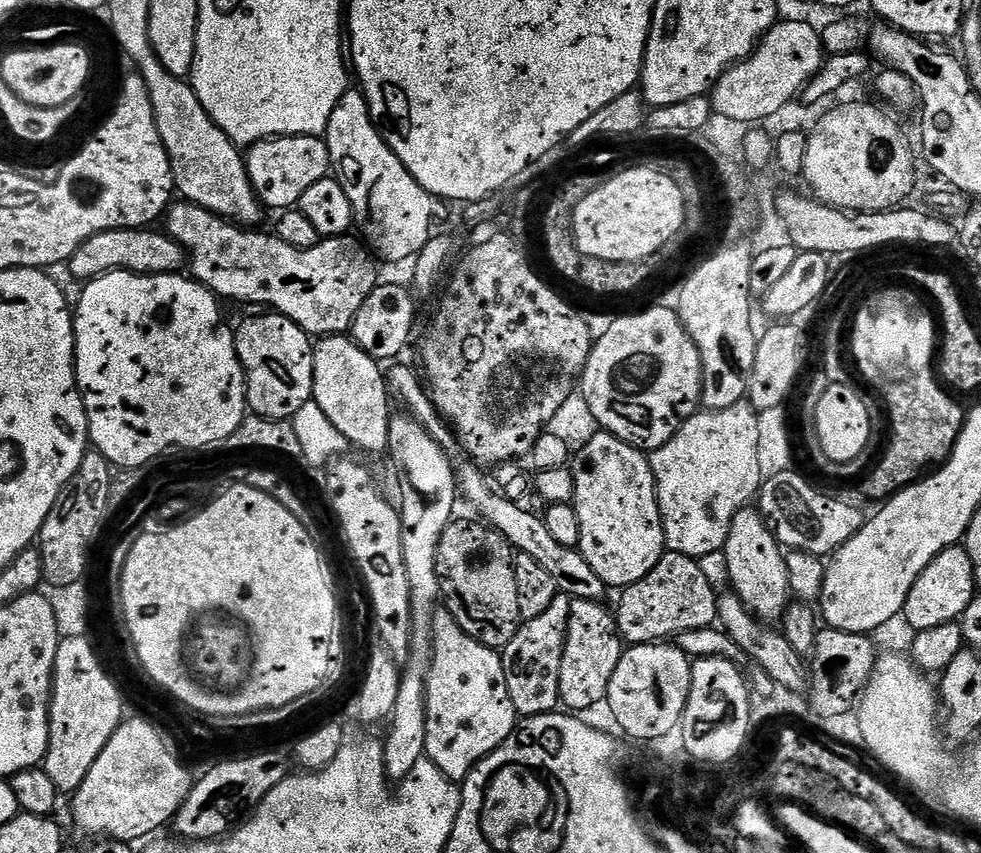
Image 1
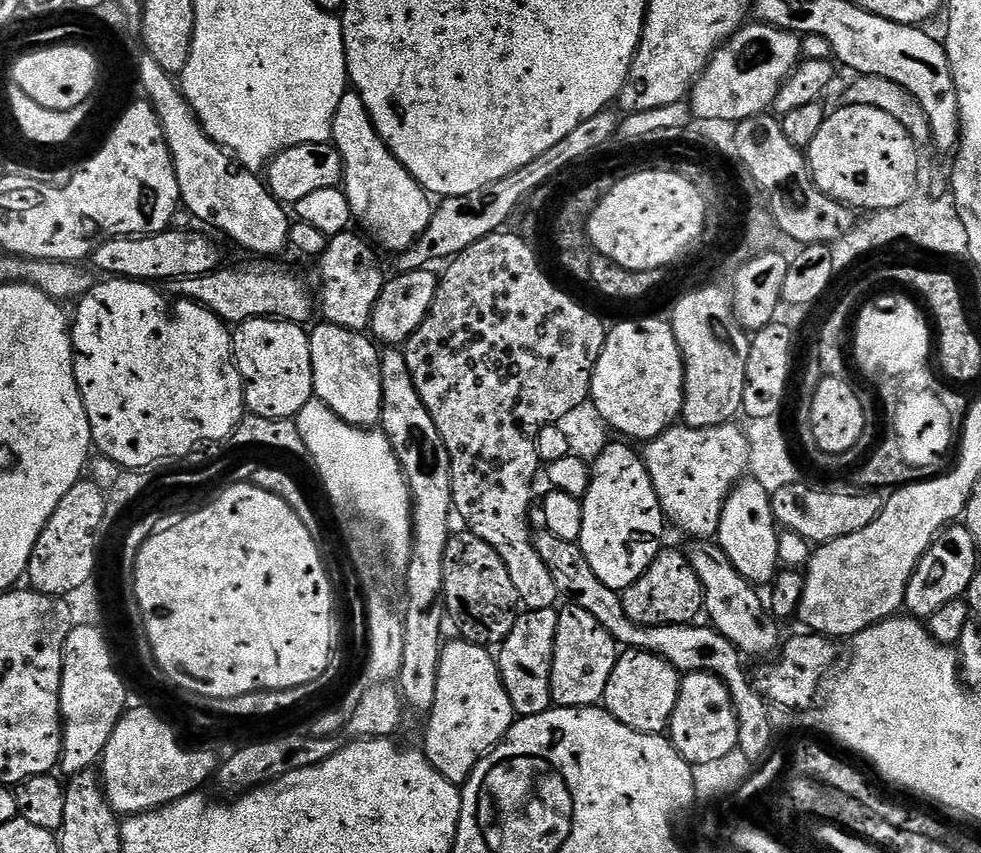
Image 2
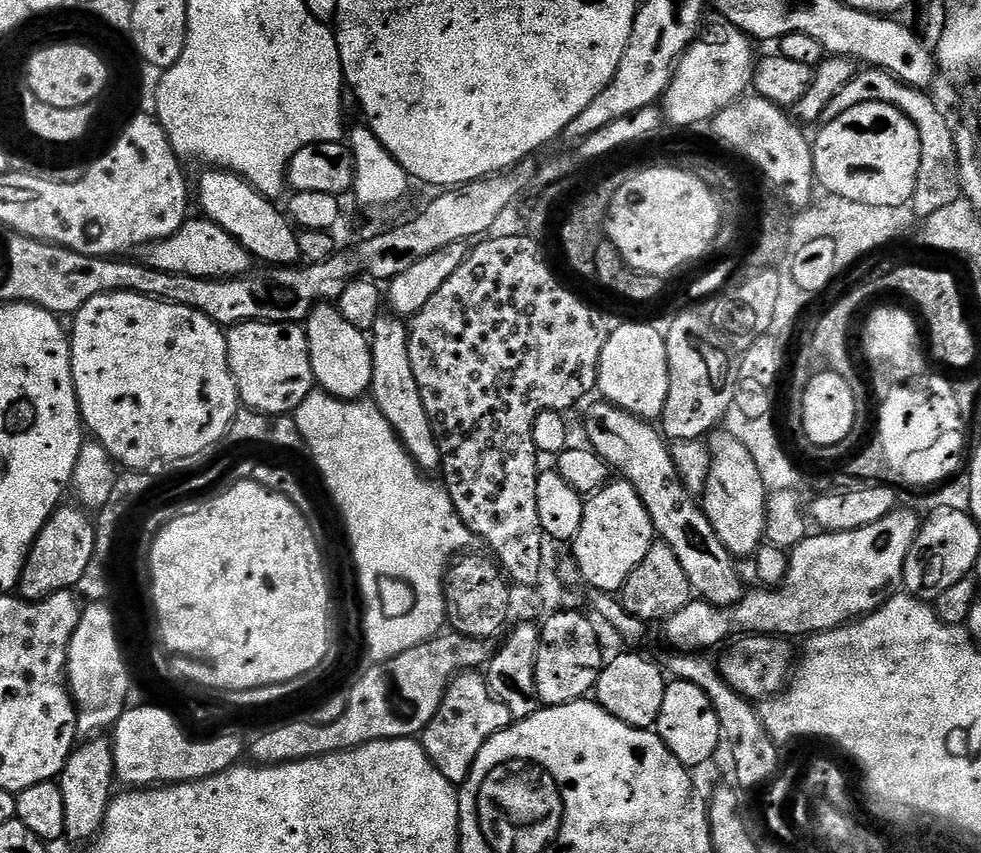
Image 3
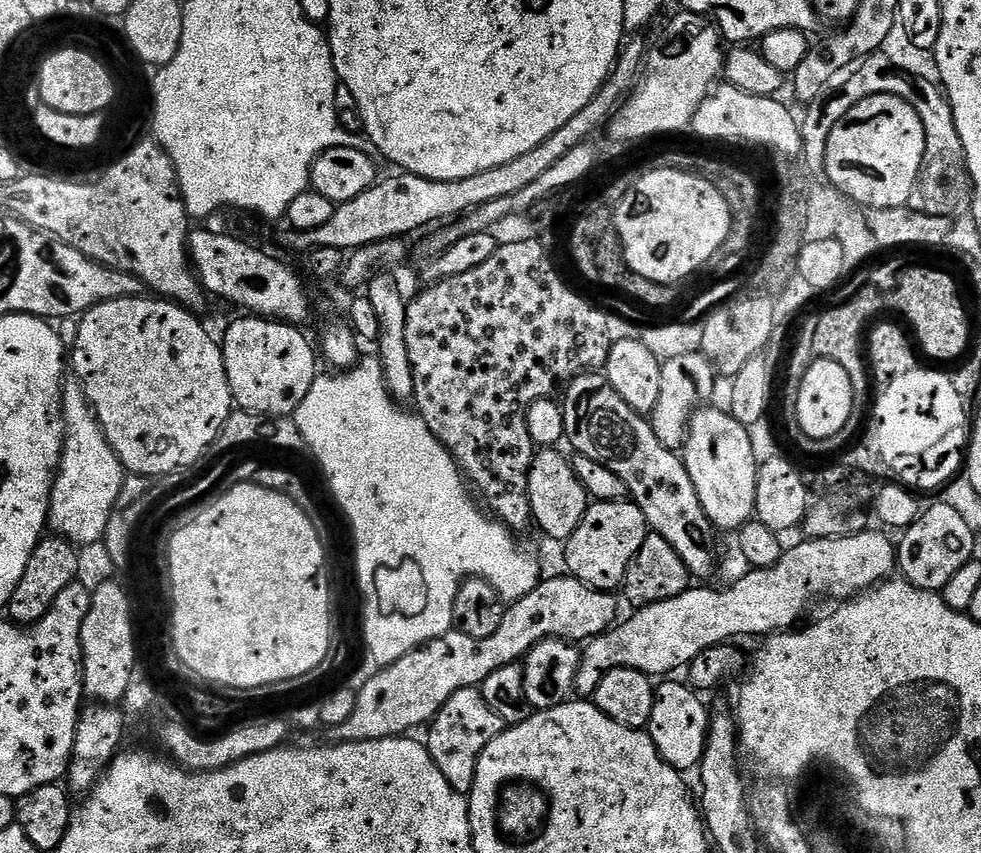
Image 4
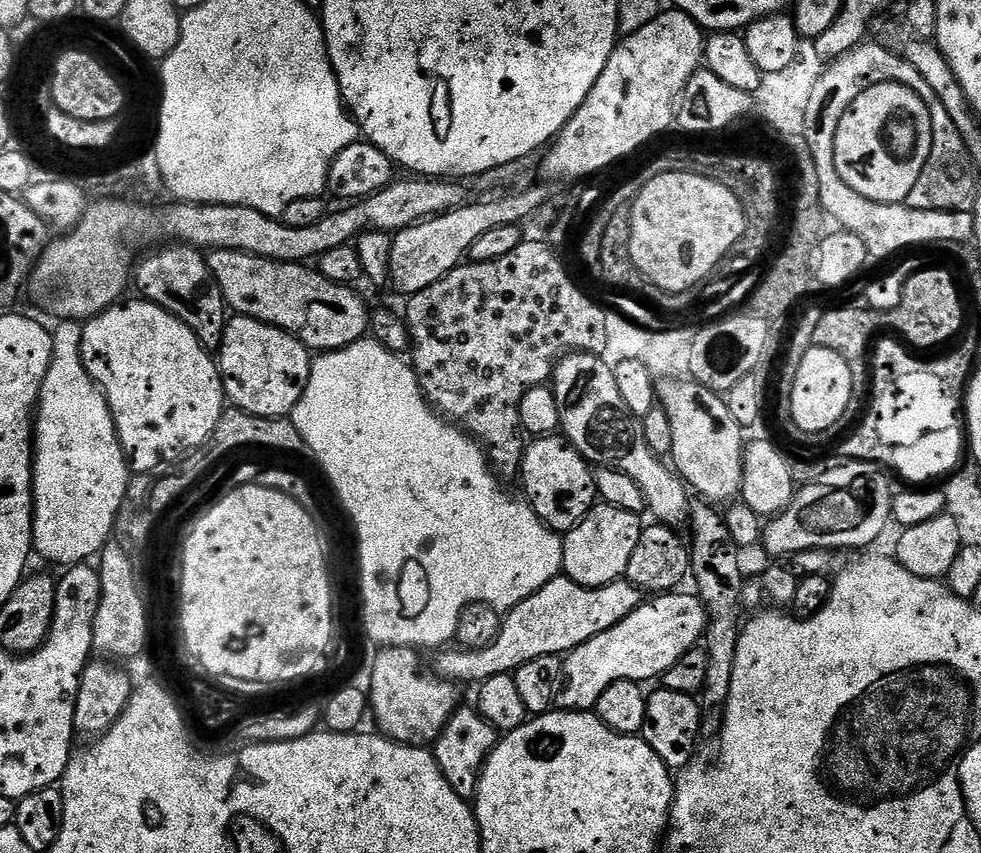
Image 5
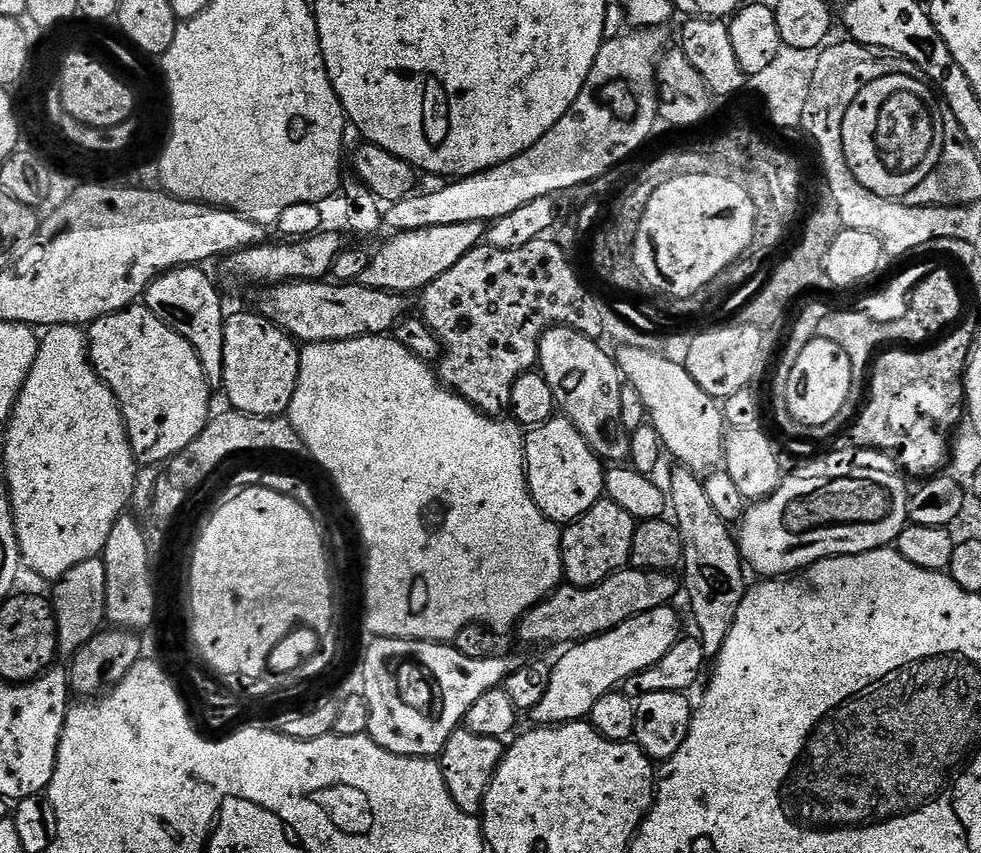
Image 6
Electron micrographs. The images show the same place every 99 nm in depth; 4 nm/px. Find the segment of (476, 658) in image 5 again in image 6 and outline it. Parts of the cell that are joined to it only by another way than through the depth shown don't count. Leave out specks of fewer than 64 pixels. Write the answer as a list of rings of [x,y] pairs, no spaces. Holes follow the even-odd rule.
[[[625,566],[620,571],[607,576],[601,584],[592,588],[573,588],[561,586],[552,595],[535,604],[520,620],[518,633],[524,644],[564,644],[571,645],[573,642],[583,642],[592,636],[601,636],[603,632],[609,632],[618,627],[622,622],[634,618],[638,614],[646,614],[646,610],[658,610],[667,608],[673,603],[676,591],[681,591],[682,584],[679,579],[675,580],[672,572],[647,572],[644,568]]]

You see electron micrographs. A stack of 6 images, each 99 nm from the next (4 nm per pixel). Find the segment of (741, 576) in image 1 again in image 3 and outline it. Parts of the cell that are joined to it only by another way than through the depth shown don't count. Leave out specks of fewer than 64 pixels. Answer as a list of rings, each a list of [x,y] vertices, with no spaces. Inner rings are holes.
[[[717,431],[711,440],[708,480],[702,491],[704,513],[708,515],[710,526],[714,526],[714,534],[718,534],[722,546],[726,546],[733,557],[755,557],[760,545],[765,543],[764,527],[768,521],[769,493],[762,482],[762,474],[758,474],[750,450],[746,450],[746,446],[742,446],[742,442],[728,431]]]

